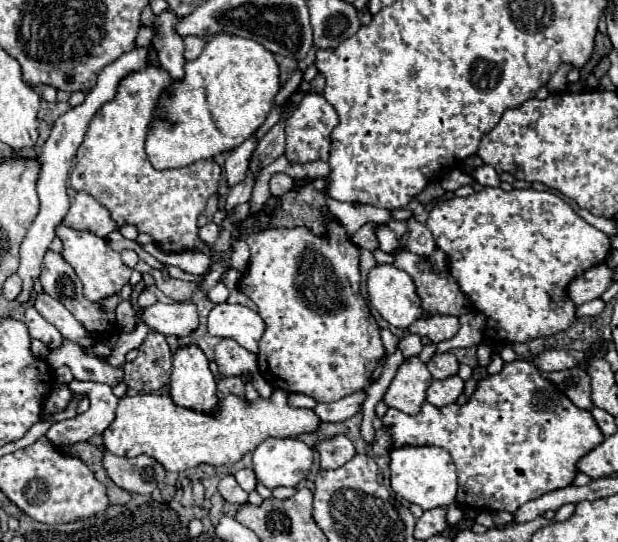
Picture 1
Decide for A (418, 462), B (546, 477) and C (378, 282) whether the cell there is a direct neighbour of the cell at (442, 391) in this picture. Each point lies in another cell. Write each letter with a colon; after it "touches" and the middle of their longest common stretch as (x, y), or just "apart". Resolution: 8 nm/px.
A: apart
B: touches (437, 406)
C: apart

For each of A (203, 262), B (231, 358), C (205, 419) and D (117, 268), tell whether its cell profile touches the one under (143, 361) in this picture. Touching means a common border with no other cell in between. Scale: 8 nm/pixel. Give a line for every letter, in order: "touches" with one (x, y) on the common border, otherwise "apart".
A: apart
B: apart
C: touches (145, 392)
D: apart

